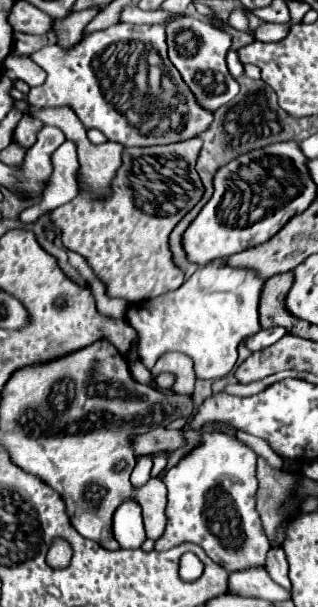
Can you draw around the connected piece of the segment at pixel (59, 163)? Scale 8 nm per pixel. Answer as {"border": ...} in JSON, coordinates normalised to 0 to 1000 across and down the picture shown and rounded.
{"border":[[[208,231],[170,254],[164,254],[164,270],[170,283],[164,293],[151,297],[138,310],[132,333],[94,339],[63,353],[63,362],[75,369],[113,366],[126,356],[145,349],[220,333],[245,320],[245,303],[239,303],[239,283],[245,283],[245,260],[239,260],[239,241]]]}

